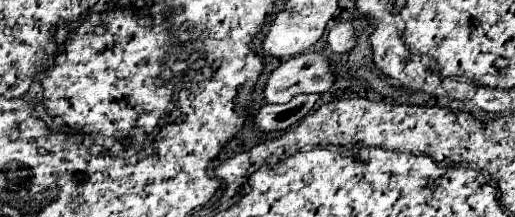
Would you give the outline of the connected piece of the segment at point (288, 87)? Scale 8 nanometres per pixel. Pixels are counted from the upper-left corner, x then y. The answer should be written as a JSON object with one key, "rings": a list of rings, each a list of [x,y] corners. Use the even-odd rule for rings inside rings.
{"rings":[[[308,52],[282,62],[268,78],[264,100],[268,104],[286,104],[296,92],[328,92],[334,84],[334,72],[324,52]]]}

